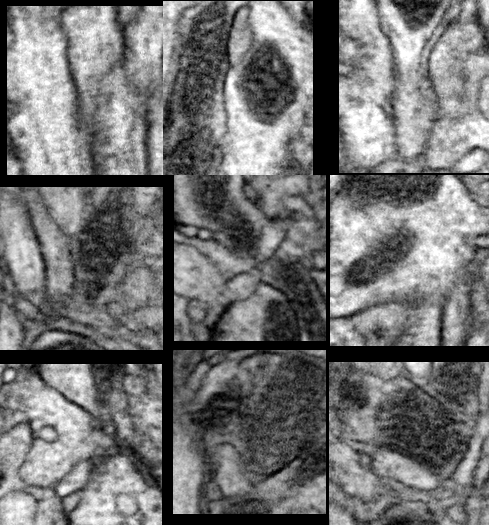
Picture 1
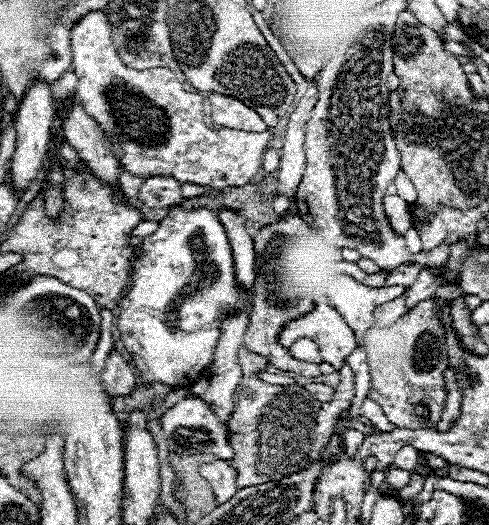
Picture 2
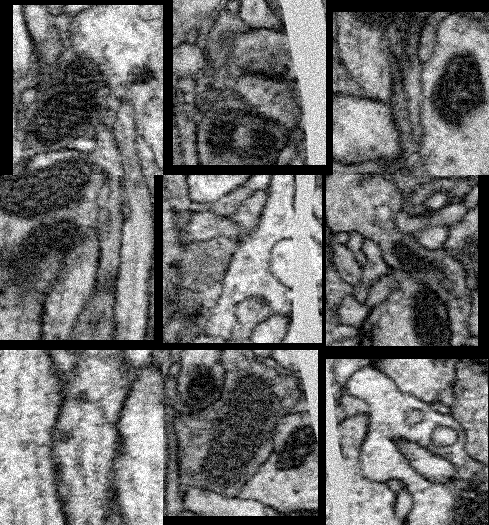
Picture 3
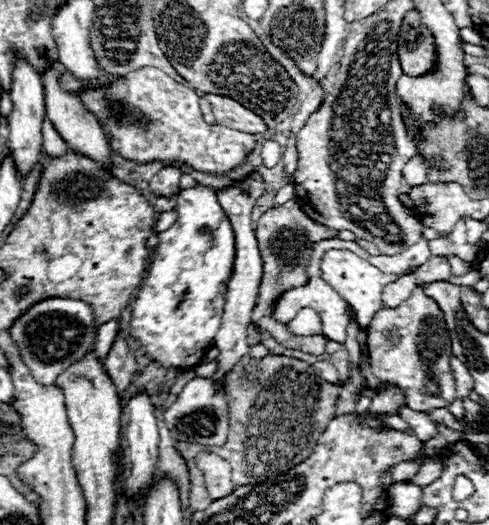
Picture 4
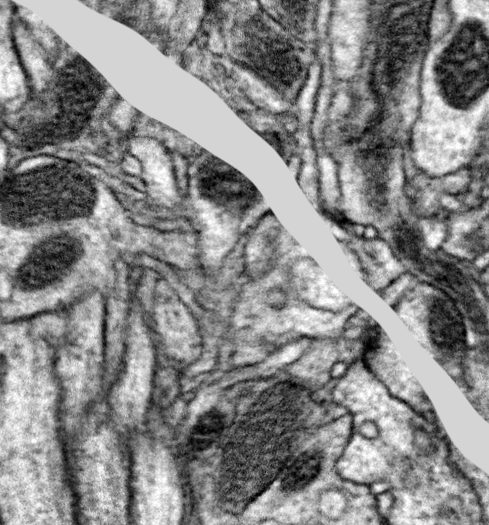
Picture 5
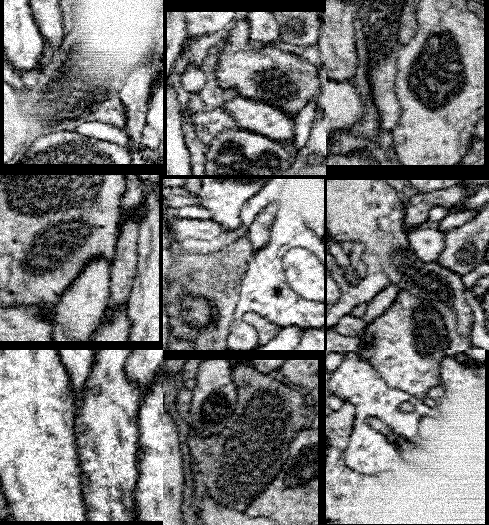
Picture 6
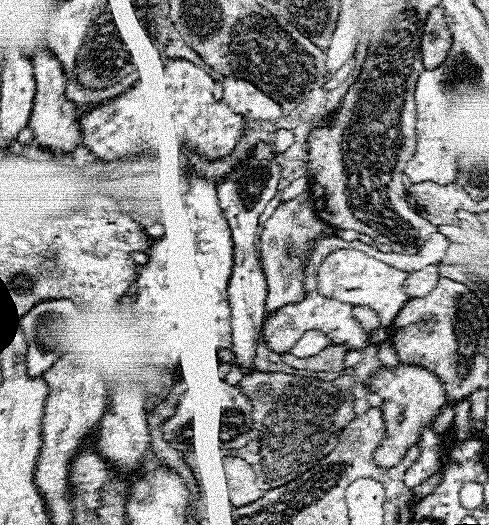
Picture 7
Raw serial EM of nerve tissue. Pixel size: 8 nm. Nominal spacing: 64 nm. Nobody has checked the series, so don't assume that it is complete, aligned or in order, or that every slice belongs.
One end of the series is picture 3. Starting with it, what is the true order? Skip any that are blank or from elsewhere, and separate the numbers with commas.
3, 6, 5, 1, 7, 4, 2

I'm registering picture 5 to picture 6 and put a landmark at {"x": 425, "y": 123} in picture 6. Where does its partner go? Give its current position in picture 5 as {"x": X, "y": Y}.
{"x": 447, "y": 119}

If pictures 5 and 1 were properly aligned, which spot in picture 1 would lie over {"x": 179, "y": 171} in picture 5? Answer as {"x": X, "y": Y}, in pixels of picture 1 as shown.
{"x": 360, "y": 517}

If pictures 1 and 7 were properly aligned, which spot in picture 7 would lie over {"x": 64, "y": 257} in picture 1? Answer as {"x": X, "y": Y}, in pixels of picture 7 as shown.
{"x": 57, "y": 77}

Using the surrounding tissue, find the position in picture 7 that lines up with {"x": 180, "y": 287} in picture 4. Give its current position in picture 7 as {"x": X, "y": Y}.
{"x": 164, "y": 302}

